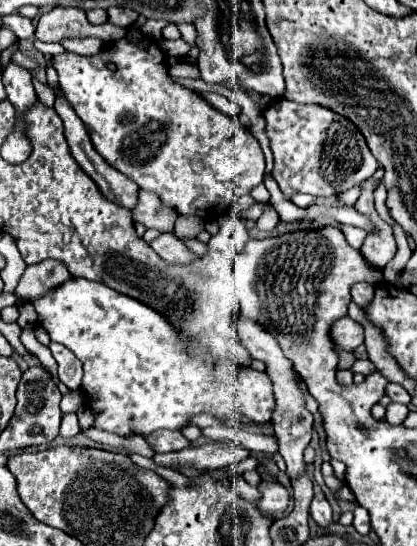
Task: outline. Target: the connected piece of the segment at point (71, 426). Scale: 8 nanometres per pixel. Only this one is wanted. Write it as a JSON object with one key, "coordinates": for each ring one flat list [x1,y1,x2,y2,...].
{"coordinates":[[63,414,63,422,61,422,61,436,69,438,79,434,79,422,77,422,77,414]]}

